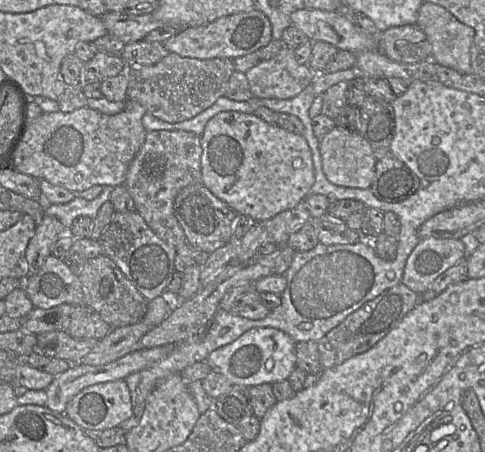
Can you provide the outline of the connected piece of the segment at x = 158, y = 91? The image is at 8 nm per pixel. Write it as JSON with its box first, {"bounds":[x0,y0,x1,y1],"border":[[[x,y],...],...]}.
{"bounds":[125,53,234,123],"border":[[[169,53],[162,60],[152,65],[128,66],[125,72],[128,79],[127,100],[140,103],[147,112],[162,121],[168,123],[183,122],[192,119],[212,106],[220,97],[225,97],[229,79],[234,71],[233,59],[196,59]]]}

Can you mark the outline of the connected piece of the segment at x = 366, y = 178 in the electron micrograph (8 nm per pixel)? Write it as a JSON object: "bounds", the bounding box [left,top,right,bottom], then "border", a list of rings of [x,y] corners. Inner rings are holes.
{"bounds":[319,126,375,188],"border":[[[336,126],[319,139],[322,168],[326,178],[335,185],[350,188],[369,188],[375,177],[374,149],[355,130]]]}

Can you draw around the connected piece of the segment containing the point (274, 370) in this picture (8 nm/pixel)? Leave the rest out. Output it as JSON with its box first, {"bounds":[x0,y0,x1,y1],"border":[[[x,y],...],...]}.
{"bounds":[206,328,297,386],"border":[[[252,328],[232,343],[209,354],[206,361],[213,370],[224,374],[233,384],[253,386],[287,379],[297,366],[296,343],[288,334],[276,328]]]}

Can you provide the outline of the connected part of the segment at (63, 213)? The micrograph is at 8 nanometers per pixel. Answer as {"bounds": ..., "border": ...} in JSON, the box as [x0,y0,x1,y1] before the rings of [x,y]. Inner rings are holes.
{"bounds":[44,186,112,233],"border":[[[105,186],[101,194],[92,200],[75,195],[68,203],[47,203],[44,206],[44,214],[56,217],[62,223],[64,232],[67,233],[75,218],[88,216],[94,220],[102,204],[109,200],[112,189],[112,186]]]}

